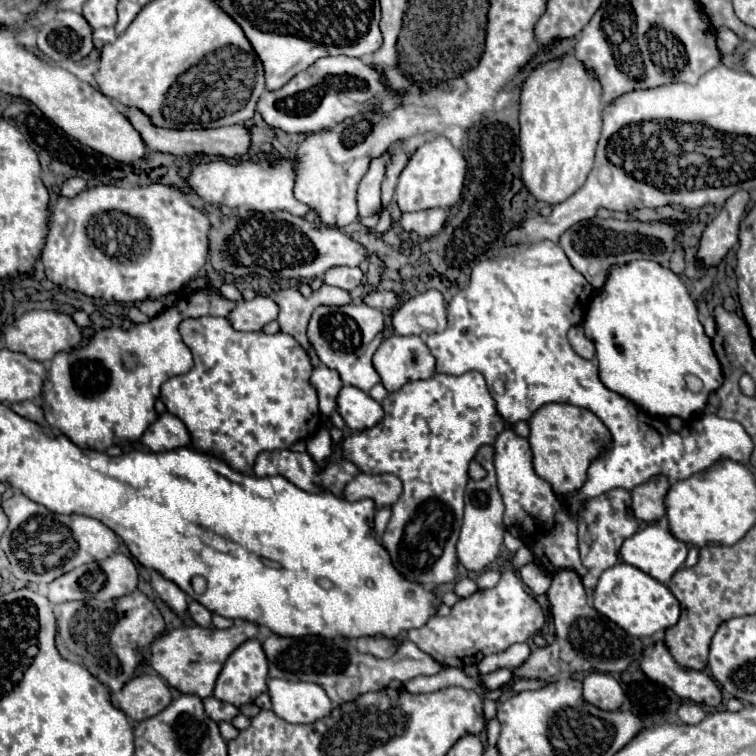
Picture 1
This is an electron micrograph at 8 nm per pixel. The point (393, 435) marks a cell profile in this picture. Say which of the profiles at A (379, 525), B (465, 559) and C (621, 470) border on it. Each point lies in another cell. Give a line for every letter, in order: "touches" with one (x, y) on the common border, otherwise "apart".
A: touches (387, 523)
B: touches (461, 524)
C: touches (486, 386)

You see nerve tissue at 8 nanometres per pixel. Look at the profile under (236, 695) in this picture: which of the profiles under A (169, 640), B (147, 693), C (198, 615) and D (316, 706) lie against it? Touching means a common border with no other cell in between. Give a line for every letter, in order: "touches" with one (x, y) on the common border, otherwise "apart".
A: touches (228, 657)
B: apart
C: apart
D: touches (266, 684)

